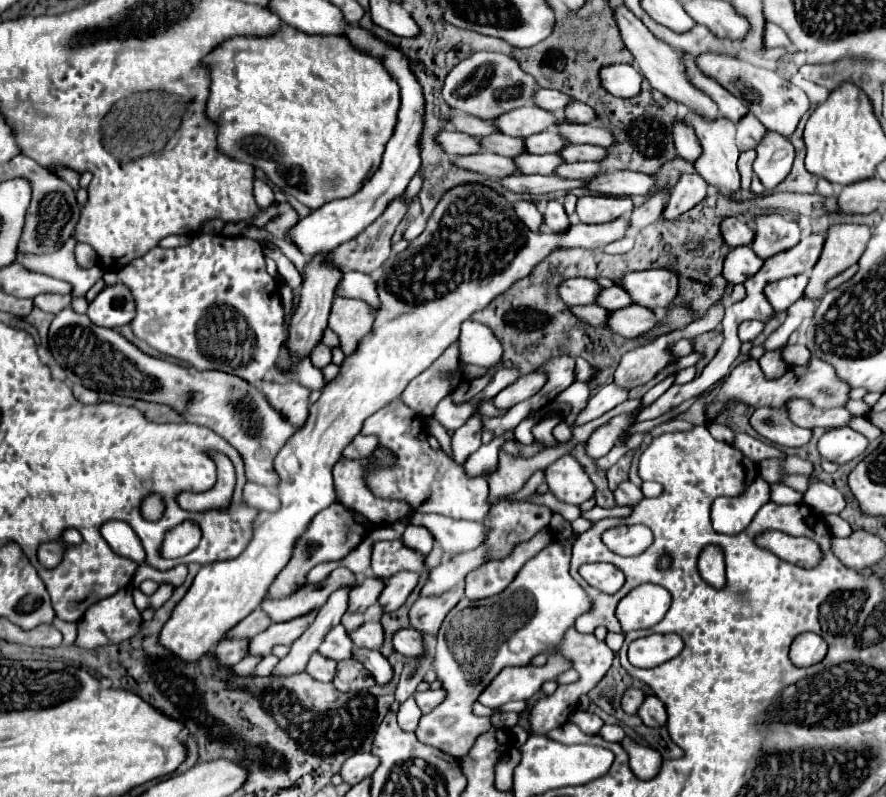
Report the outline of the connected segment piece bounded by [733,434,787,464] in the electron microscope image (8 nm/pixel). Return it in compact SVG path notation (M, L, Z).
M735 434L733 446L737 450L741 450L747 458L751 458L755 464L761 464L763 460L771 460L771 458L787 458L787 454L775 446L769 446L749 434Z

